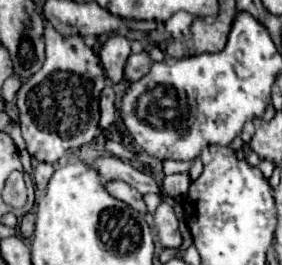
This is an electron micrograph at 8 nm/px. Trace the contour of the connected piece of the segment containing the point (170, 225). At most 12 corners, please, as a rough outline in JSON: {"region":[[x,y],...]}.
{"region":[[162,201],[154,213],[158,239],[176,249],[182,243],[174,209]]}

